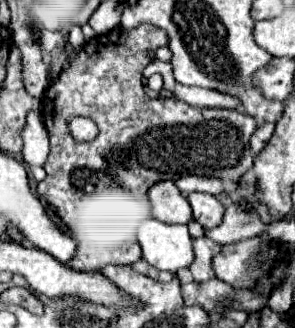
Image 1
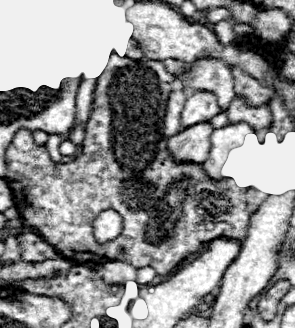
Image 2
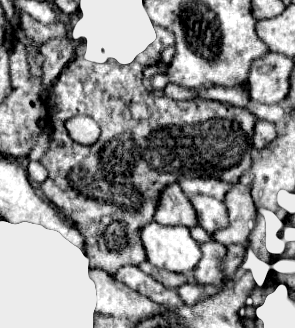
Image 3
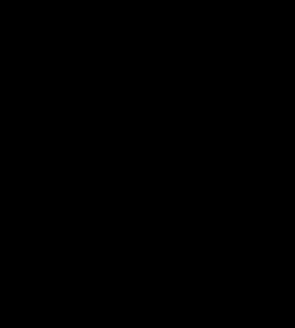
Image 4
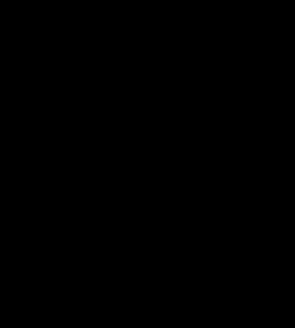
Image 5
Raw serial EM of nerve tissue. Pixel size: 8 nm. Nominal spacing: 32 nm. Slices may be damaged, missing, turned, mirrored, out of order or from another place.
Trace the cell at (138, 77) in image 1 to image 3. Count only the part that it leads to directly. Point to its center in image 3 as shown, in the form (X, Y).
(109, 189)

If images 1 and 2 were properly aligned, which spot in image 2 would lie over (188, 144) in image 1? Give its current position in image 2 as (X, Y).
(131, 122)

